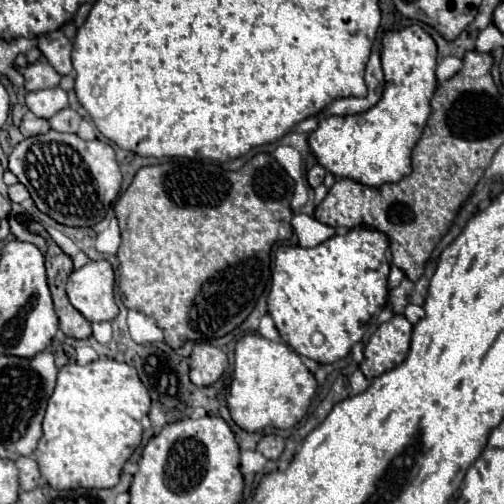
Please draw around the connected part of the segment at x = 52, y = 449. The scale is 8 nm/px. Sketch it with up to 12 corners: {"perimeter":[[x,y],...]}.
{"perimeter":[[124,339],[62,367],[34,451],[52,489],[110,489],[150,395]]}

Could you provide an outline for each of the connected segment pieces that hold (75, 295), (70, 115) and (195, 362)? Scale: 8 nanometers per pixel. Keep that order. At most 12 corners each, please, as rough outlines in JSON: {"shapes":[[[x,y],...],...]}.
{"shapes":[[[88,261],[68,277],[70,303],[112,321],[114,269]],[[74,109],[56,113],[50,127],[60,133],[76,133],[82,117]],[[196,342],[190,379],[212,385],[224,373],[226,353],[210,342]]]}

